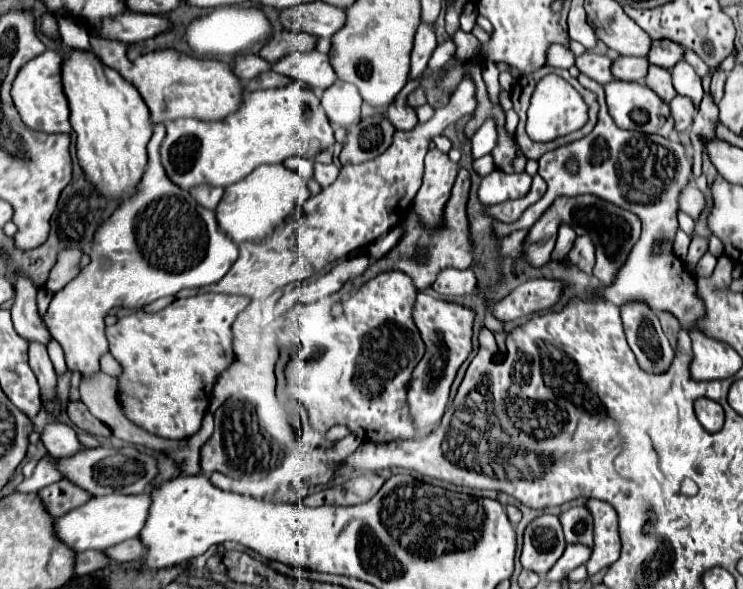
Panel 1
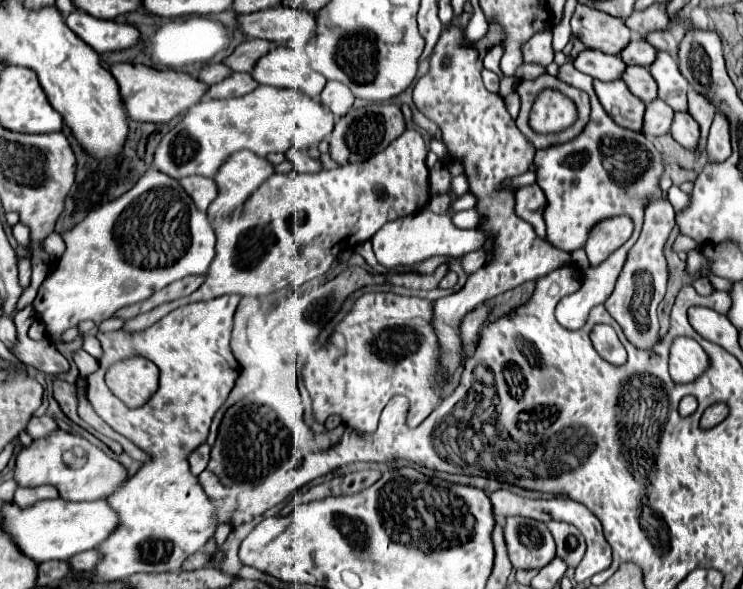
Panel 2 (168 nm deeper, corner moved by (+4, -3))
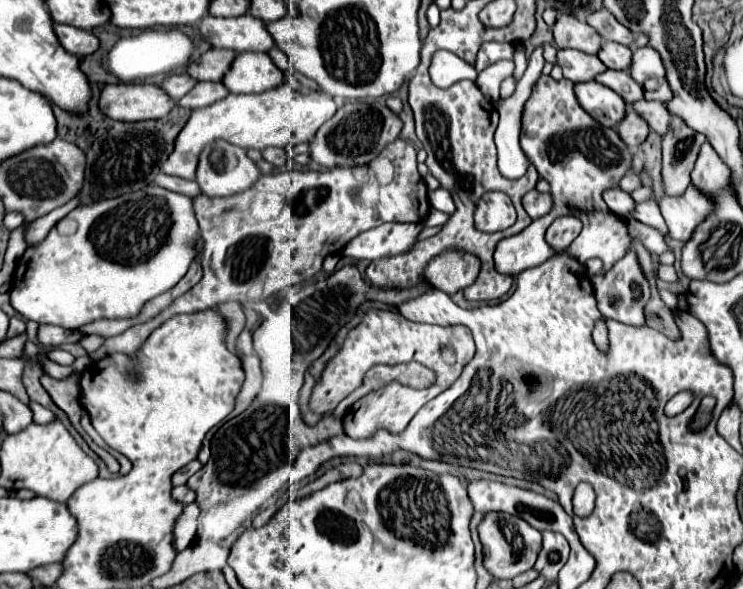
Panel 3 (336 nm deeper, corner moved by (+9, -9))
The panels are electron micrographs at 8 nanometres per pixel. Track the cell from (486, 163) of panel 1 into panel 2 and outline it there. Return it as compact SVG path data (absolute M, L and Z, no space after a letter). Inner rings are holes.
M457 175L457 177L453 177L451 179L451 189L449 189L449 193L453 193L455 197L461 197L463 193L467 193L467 177L465 175Z

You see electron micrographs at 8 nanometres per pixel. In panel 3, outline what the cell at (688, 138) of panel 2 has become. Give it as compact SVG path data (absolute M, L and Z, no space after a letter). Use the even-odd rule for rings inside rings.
M642 99L634 103L634 109L648 121L650 129L654 129L658 135L666 135L666 129L670 129L670 119L672 119L672 113L666 109L666 105Z

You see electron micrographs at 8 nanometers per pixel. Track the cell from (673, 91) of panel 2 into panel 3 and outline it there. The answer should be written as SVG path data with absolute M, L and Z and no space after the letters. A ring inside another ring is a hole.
M640 47L634 51L630 73L644 87L646 101L670 101L672 93L666 81L666 69L654 47Z

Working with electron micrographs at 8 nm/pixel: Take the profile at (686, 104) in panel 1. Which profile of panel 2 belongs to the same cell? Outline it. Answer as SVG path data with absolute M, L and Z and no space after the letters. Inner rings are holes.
M655 99L655 101L647 103L641 133L645 137L665 135L669 131L669 127L671 127L671 115L673 115L671 107L667 107L667 103L663 103L661 99Z

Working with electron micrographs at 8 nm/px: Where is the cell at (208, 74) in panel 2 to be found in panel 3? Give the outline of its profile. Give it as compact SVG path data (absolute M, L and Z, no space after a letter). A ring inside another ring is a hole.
M184 73L184 75L170 75L170 77L164 79L162 89L164 89L170 97L180 99L180 97L186 95L196 83L198 83L198 81L196 81L194 77L190 77L190 75L186 75L186 73Z

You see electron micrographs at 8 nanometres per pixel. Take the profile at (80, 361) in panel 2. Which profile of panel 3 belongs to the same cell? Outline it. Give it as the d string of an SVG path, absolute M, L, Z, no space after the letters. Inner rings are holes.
M52 349L52 351L48 351L48 357L58 365L68 365L68 367L74 365L74 357L64 349Z

